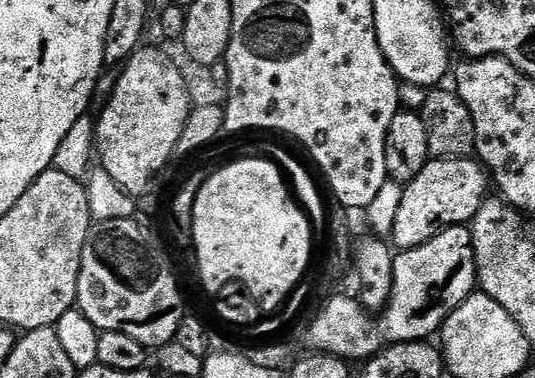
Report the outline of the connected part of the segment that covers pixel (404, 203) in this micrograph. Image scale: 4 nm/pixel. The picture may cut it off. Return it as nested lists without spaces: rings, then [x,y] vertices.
[[[431,157],[423,167],[406,180],[400,204],[389,234],[396,248],[419,247],[440,228],[468,224],[489,191],[489,179],[484,168],[474,158]]]

